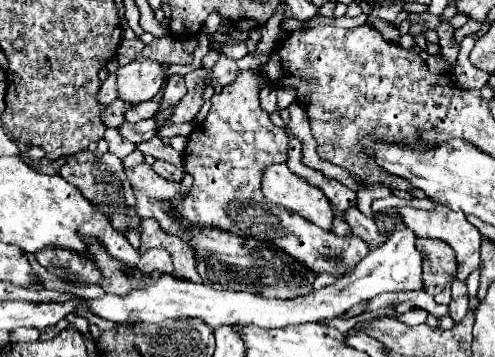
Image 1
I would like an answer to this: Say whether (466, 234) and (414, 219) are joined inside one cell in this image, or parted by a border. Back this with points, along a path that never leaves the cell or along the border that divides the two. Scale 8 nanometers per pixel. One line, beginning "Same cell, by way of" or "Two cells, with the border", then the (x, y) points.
Same cell, by way of (466, 236)

